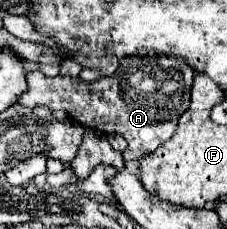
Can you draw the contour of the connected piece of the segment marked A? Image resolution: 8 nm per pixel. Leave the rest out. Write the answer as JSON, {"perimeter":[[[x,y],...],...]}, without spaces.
{"perimeter":[[[125,58],[115,76],[83,82],[81,78],[43,76],[39,70],[27,74],[27,90],[19,96],[23,106],[49,106],[51,110],[67,110],[81,126],[91,126],[105,134],[125,136],[129,144],[129,160],[157,150],[167,142],[177,126],[179,116],[189,108],[193,86],[193,70],[177,58]]]}

